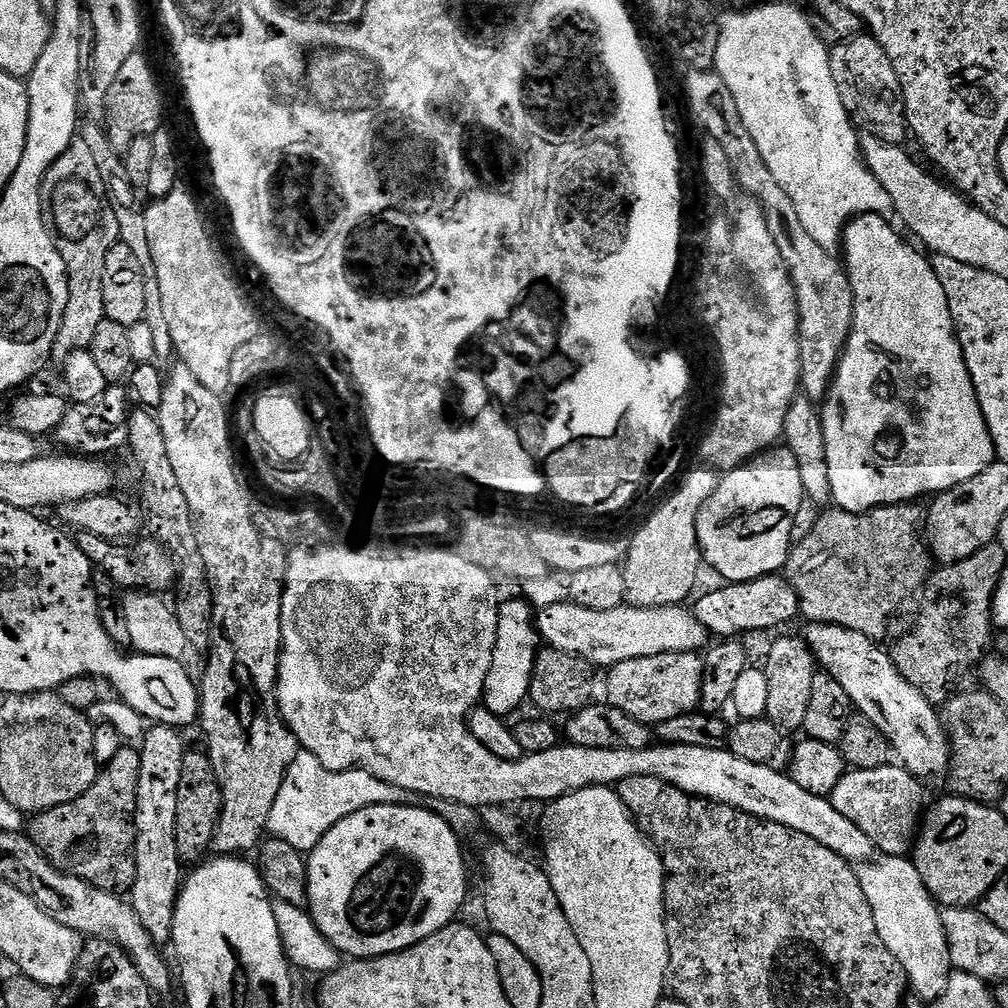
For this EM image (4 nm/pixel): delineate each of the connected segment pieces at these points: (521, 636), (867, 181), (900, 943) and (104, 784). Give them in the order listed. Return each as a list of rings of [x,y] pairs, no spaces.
[[[523,598],[505,599],[500,605],[494,662],[490,662],[490,674],[486,678],[482,697],[483,707],[489,708],[494,715],[504,718],[507,717],[507,712],[514,711],[523,700],[529,699],[536,653],[541,647],[540,629],[536,626],[532,605]]]
[[[764,2],[745,11],[728,10],[725,16],[719,17],[718,23],[720,37],[714,71],[726,82],[730,94],[734,94],[738,114],[746,122],[746,130],[750,130],[762,162],[770,166],[770,174],[774,174],[778,186],[790,194],[790,202],[794,202],[794,210],[798,210],[798,219],[810,238],[822,250],[835,253],[841,247],[845,228],[857,216],[895,217],[890,194],[882,190],[882,182],[874,178],[864,163],[858,129],[848,116],[830,70],[829,45],[816,32],[813,21],[795,3]]]
[[[881,855],[879,858],[861,863],[856,868],[856,877],[858,882],[862,882],[862,890],[866,890],[866,902],[870,902],[874,910],[874,922],[878,926],[878,934],[882,942],[886,942],[890,954],[894,954],[894,958],[902,962],[902,970],[908,975],[911,991],[925,1002],[937,1000],[948,989],[954,969],[946,942],[942,908],[923,884],[922,875],[919,874],[916,865],[911,859],[902,856]]]
[[[122,746],[110,762],[97,771],[94,786],[86,790],[74,802],[54,806],[45,812],[37,812],[27,821],[26,833],[34,845],[59,872],[70,874],[117,894],[131,893],[136,873],[136,803],[138,802],[138,774],[142,770],[140,753],[135,747]]]

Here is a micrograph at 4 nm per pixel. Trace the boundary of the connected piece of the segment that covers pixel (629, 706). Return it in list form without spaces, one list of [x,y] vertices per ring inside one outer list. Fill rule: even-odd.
[[[667,652],[650,658],[630,658],[607,669],[607,703],[618,710],[626,710],[630,718],[655,726],[678,714],[695,712],[700,707],[704,678],[704,657],[695,652]]]

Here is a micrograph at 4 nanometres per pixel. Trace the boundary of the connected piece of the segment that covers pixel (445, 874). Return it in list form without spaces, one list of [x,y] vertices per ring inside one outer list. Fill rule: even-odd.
[[[372,805],[358,810],[338,821],[333,828],[318,842],[315,849],[307,853],[308,862],[308,903],[314,922],[331,944],[348,958],[367,958],[369,956],[385,956],[406,950],[426,938],[430,934],[438,934],[447,924],[453,923],[468,896],[468,868],[464,865],[464,852],[460,849],[457,829],[451,827],[428,809],[411,808],[402,805]]]

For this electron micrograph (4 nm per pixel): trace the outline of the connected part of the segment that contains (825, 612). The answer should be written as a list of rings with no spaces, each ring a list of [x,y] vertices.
[[[916,502],[887,504],[868,512],[821,511],[814,530],[795,541],[788,553],[786,579],[800,599],[800,616],[813,624],[833,624],[846,630],[858,630],[871,640],[883,641],[896,611],[923,589],[934,568],[934,557],[926,543],[926,512]]]

